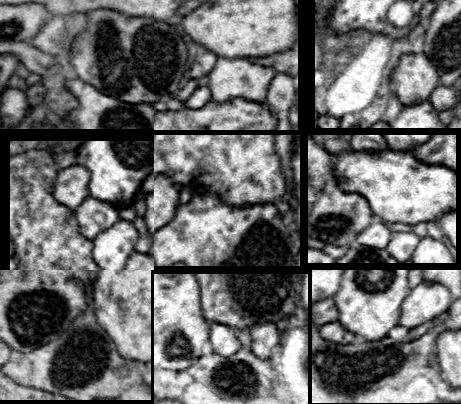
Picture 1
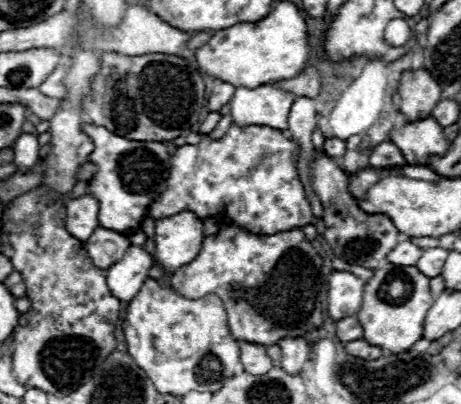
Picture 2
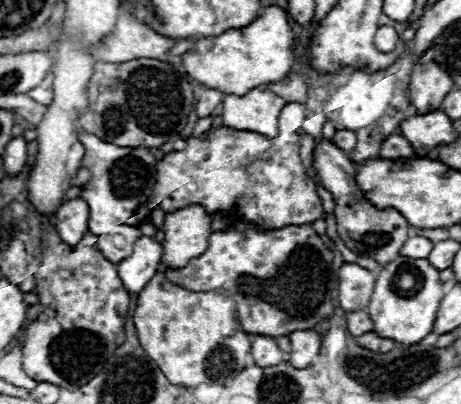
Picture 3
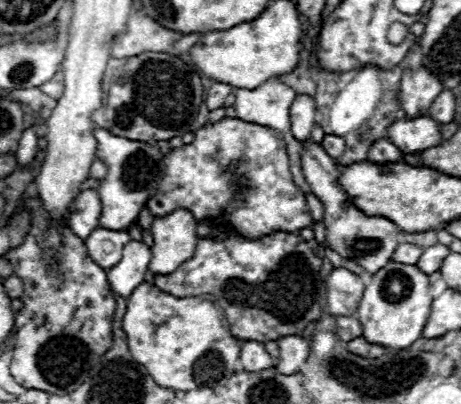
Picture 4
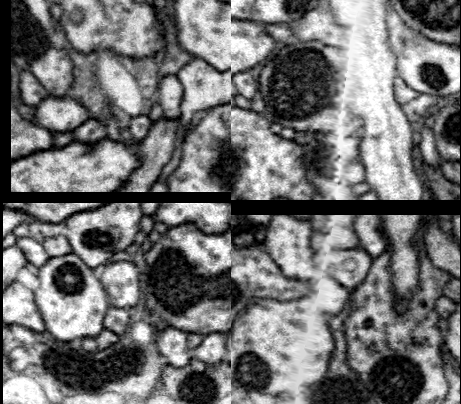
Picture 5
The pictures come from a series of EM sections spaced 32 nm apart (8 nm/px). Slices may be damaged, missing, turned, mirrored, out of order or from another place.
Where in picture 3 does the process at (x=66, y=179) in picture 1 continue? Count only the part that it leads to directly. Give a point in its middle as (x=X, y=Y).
(x=73, y=219)

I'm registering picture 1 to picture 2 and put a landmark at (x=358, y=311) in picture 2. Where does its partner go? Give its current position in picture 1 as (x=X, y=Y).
(x=335, y=294)

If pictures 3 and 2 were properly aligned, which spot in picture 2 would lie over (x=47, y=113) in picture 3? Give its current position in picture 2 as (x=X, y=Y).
(x=58, y=107)

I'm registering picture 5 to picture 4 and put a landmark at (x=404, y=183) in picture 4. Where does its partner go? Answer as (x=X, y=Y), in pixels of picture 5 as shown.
(x=68, y=165)

